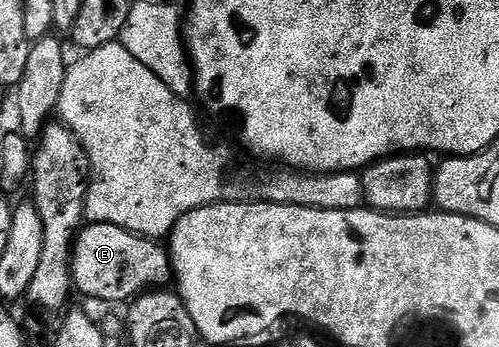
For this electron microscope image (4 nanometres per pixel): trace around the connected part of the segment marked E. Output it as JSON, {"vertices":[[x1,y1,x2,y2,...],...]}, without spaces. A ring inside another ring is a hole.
{"vertices":[[89,223,81,227,72,245,71,262,75,291,108,304,131,302,145,289,159,289,173,279,172,257,163,243,135,236,113,224]]}

